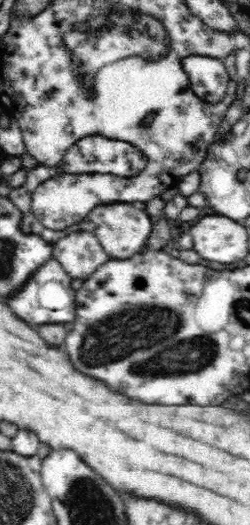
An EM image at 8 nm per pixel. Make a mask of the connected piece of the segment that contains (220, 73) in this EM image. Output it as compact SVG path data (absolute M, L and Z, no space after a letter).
M188 56L182 58L182 66L190 76L193 94L208 104L216 104L224 98L228 88L228 73L217 58Z

